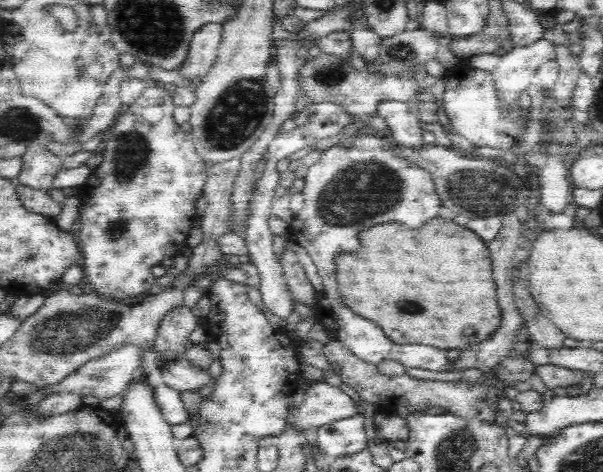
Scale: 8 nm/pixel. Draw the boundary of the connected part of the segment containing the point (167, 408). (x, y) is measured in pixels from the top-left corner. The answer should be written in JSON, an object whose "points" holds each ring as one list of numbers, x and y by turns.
{"points":[[152,369,150,373,150,383,152,383,152,391,154,391,154,399,156,399,156,405,162,413,162,417,170,423,170,425,186,425,190,415,184,407,184,401,182,401,182,395,180,391,174,391,170,389,162,379,160,379,160,373,158,369]]}

